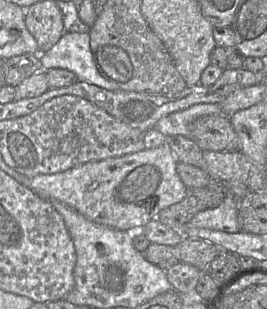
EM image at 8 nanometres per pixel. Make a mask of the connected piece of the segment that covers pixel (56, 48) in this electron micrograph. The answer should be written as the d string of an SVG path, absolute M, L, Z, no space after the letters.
M66 31L50 50L39 56L43 70L66 69L73 72L78 81L84 81L107 90L121 90L115 89L115 86L111 86L111 83L100 75L90 49L88 32Z

